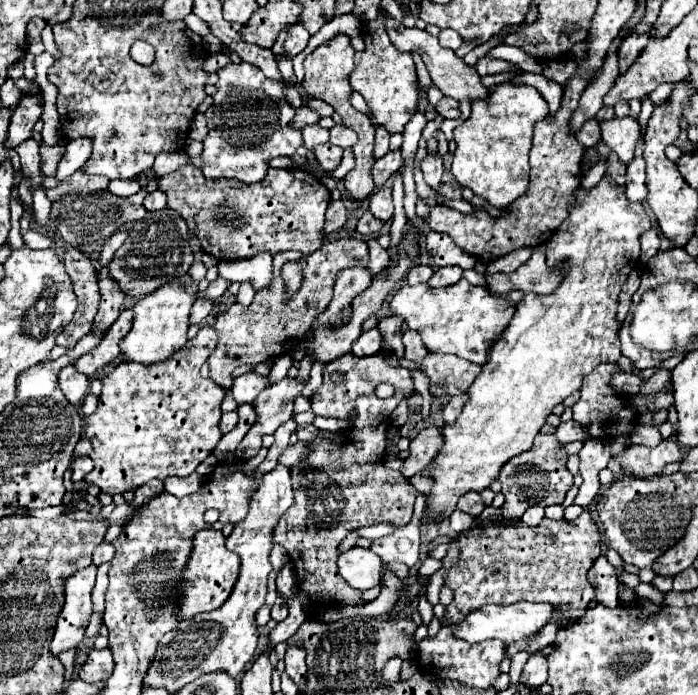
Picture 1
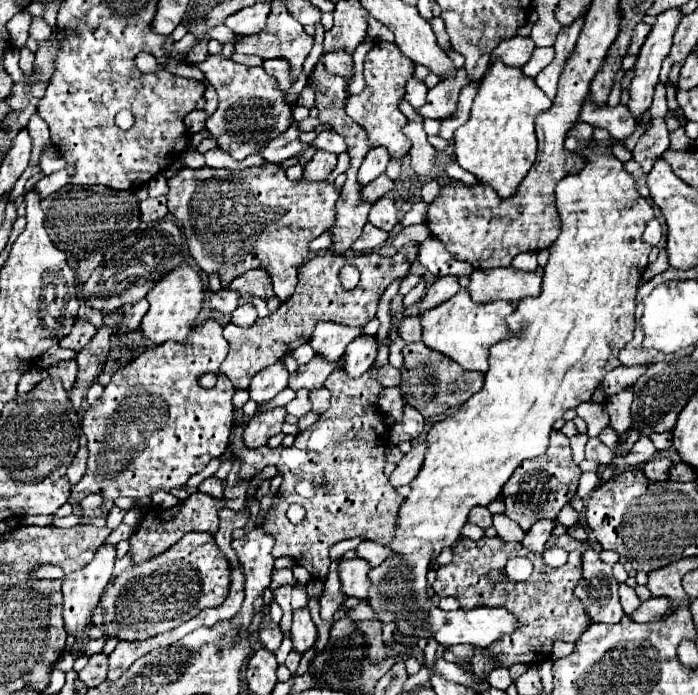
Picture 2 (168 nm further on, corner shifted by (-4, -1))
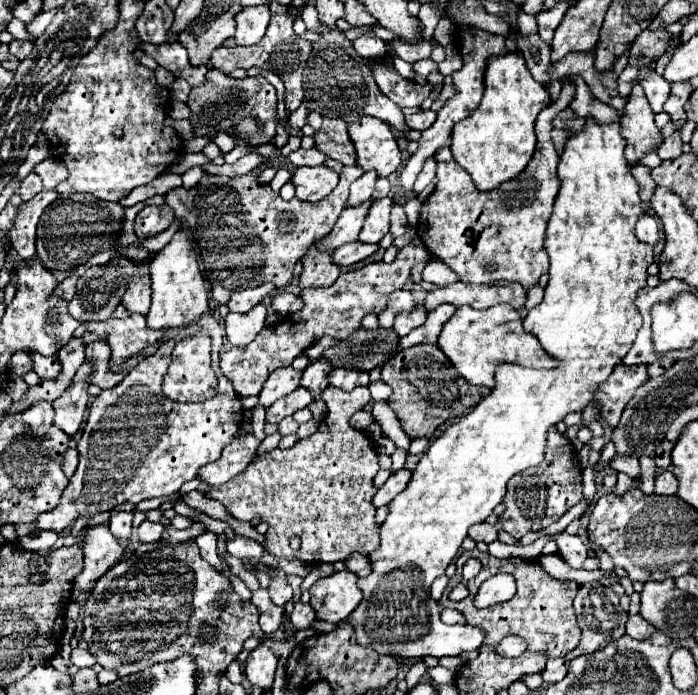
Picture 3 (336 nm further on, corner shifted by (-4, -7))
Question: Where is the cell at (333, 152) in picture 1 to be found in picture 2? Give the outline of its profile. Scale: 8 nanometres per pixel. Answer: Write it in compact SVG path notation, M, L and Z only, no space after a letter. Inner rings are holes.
M316 151L316 155L304 167L304 179L306 181L324 181L328 177L328 173L336 167L336 159L338 159L338 155L330 155L328 151Z

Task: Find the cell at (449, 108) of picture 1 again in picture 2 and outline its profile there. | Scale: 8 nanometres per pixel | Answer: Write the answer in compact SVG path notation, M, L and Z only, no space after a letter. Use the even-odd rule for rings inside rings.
M460 69L456 79L440 81L434 89L428 91L426 105L418 109L418 113L426 119L446 119L456 111L456 101L458 101L458 91L468 83L466 69Z

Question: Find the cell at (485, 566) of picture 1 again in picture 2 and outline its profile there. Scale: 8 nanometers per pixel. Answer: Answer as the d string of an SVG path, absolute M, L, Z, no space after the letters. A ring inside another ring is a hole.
M570 535L552 537L546 543L546 549L560 547L568 551L568 563L564 567L552 569L544 563L540 553L528 551L522 543L506 543L500 537L482 537L478 541L472 541L468 537L462 537L458 545L454 547L454 559L448 565L442 565L436 573L434 591L440 597L456 597L460 601L462 609L472 607L508 607L518 617L518 631L512 635L505 635L502 639L492 643L487 649L497 661L496 667L510 667L514 663L542 663L548 659L548 653L552 651L552 643L556 639L576 643L580 635L586 631L588 621L586 609L582 603L578 603L578 597L574 595L574 587L578 585L582 577L582 551L590 547L590 543L582 543ZM510 557L528 557L534 563L534 571L528 581L510 581L504 577L502 581L490 581L490 571L504 571L504 565Z

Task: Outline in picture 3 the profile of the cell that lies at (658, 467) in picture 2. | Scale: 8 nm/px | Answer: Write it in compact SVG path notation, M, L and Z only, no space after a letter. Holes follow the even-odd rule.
M618 473L616 487L613 492L616 495L623 495L634 486L634 480L631 480L625 473Z

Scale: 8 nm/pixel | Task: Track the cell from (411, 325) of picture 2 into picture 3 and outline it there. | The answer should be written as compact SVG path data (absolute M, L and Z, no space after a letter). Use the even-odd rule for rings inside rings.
M414 307L412 311L408 313L398 313L396 319L394 319L394 331L398 335L408 335L412 329L420 327L424 323L424 317L426 317L426 309L424 307Z

